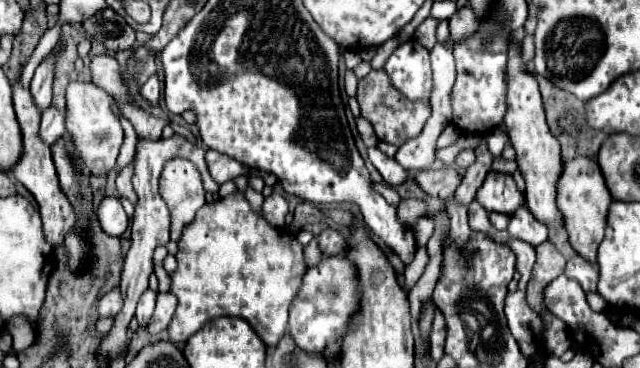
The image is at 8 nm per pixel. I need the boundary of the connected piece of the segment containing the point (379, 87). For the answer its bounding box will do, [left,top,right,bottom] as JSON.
[356,69,430,147]

